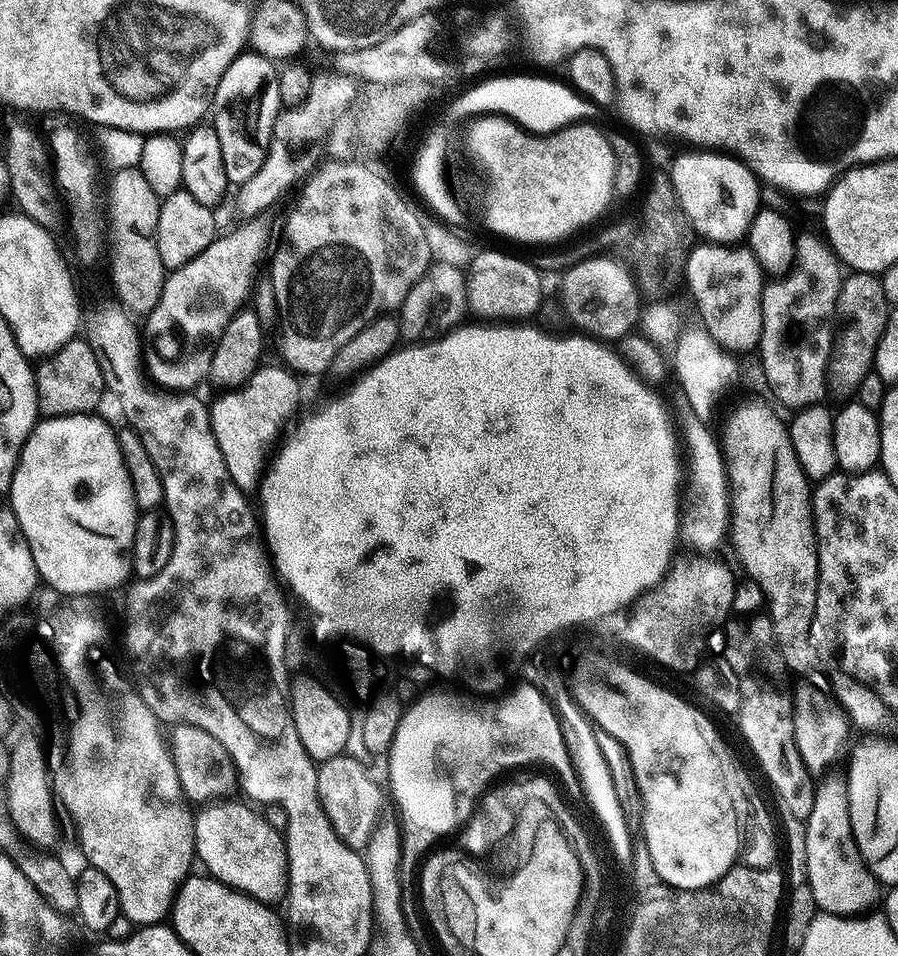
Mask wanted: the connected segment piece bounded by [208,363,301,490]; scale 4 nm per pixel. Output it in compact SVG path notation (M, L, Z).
M279 363L267 364L257 368L256 373L240 387L221 391L221 396L211 401L208 410L210 426L214 430L214 439L218 441L218 450L222 450L226 470L230 470L230 478L234 478L236 485L245 490L257 487L284 422L300 404L301 381L297 373Z

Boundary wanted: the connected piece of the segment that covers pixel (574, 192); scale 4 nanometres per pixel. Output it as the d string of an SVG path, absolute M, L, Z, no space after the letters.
M508 120L496 122L492 125L477 125L472 128L472 137L474 137L474 150L476 152L476 160L480 160L480 164L486 165L486 170L482 177L482 187L488 191L488 229L489 233L497 232L500 236L505 236L508 240L517 240L520 244L528 244L527 246L548 246L553 242L564 242L573 235L571 234L575 228L587 229L588 223L592 220L592 204L608 204L614 200L613 186L615 174L615 156L610 148L610 142L607 135L602 131L599 132L592 122L579 122L569 125L566 128L551 132L548 135L535 135L529 131L525 131L518 124L512 124Z

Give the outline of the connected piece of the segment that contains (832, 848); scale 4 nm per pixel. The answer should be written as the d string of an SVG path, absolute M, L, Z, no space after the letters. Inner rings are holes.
M817 787L814 806L808 811L806 817L808 825L802 828L806 846L806 858L808 859L807 883L814 894L814 902L821 913L831 916L850 916L864 914L876 900L876 888L878 881L868 868L868 864L862 858L862 854L856 845L854 830L850 826L850 810L848 809L848 794L845 787L823 788Z

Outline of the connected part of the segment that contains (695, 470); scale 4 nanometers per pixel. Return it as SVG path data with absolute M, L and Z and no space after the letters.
M676 395L674 402L682 408L677 417L677 425L690 454L690 474L686 476L686 484L690 486L690 504L685 505L680 521L679 541L696 554L712 553L726 540L731 521L730 483L727 479L726 467L722 456L721 443L706 426L707 421L701 418L693 408L685 405L683 395Z

